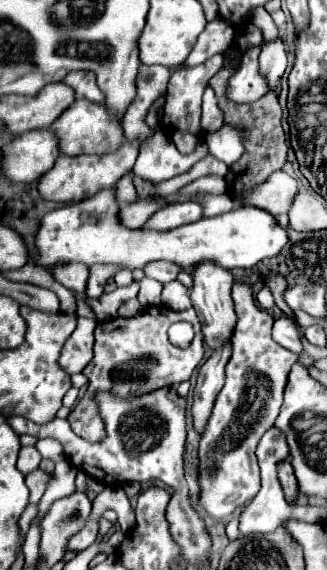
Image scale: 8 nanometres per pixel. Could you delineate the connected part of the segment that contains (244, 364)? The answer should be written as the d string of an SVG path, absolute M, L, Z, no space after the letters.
M235 283L233 301L239 319L233 329L233 355L227 365L227 381L215 399L199 441L199 505L213 519L223 519L235 509L245 507L257 489L261 489L255 447L261 435L273 427L283 403L287 375L297 363L297 355L273 339L271 329L275 319L255 305L249 285Z

